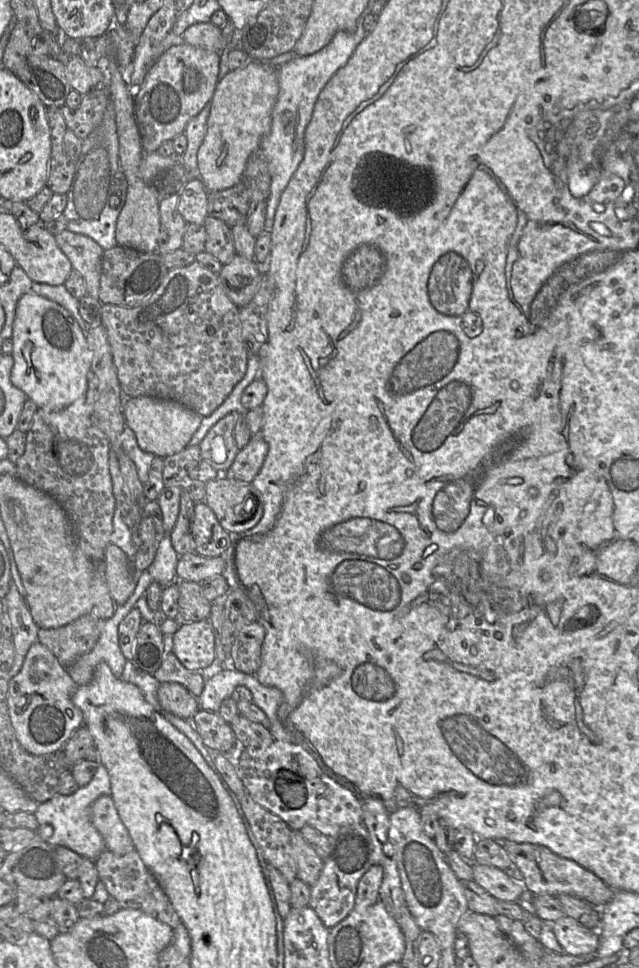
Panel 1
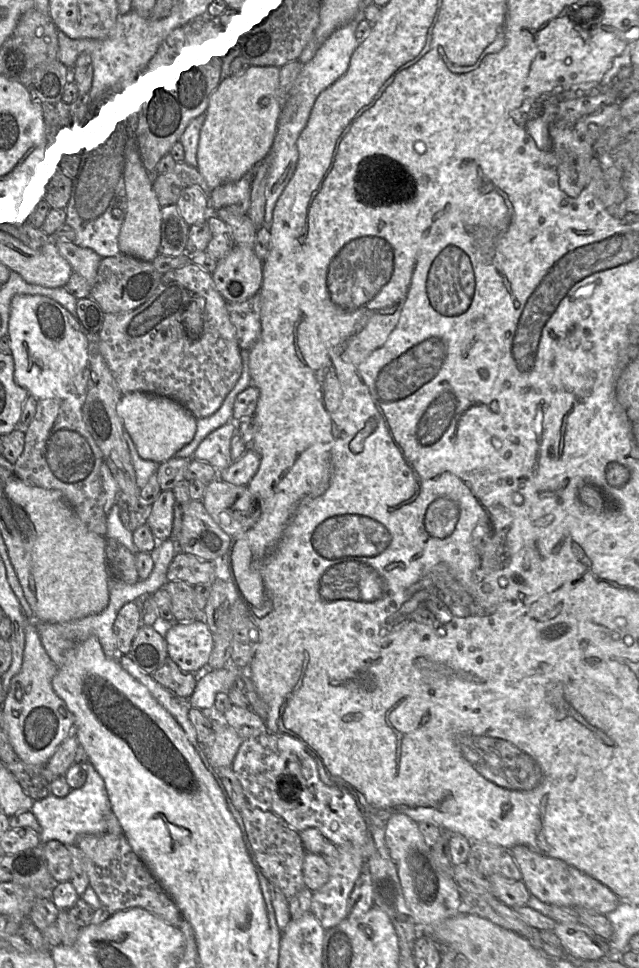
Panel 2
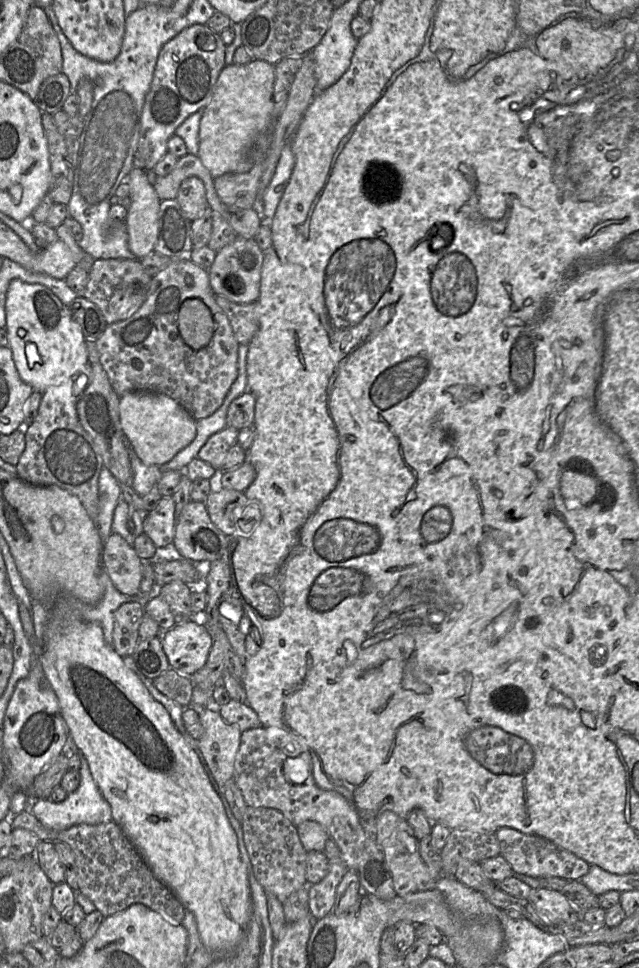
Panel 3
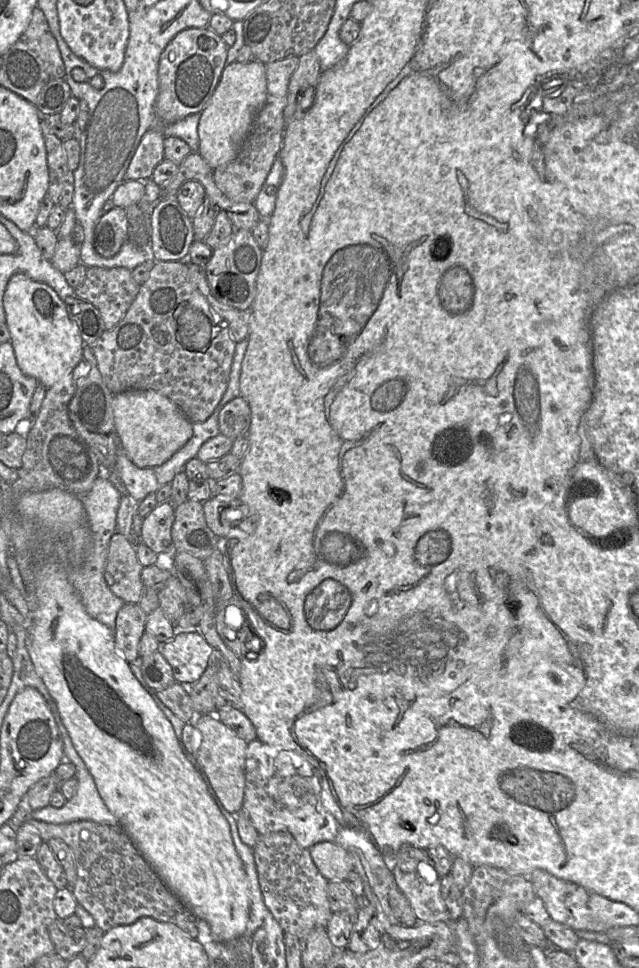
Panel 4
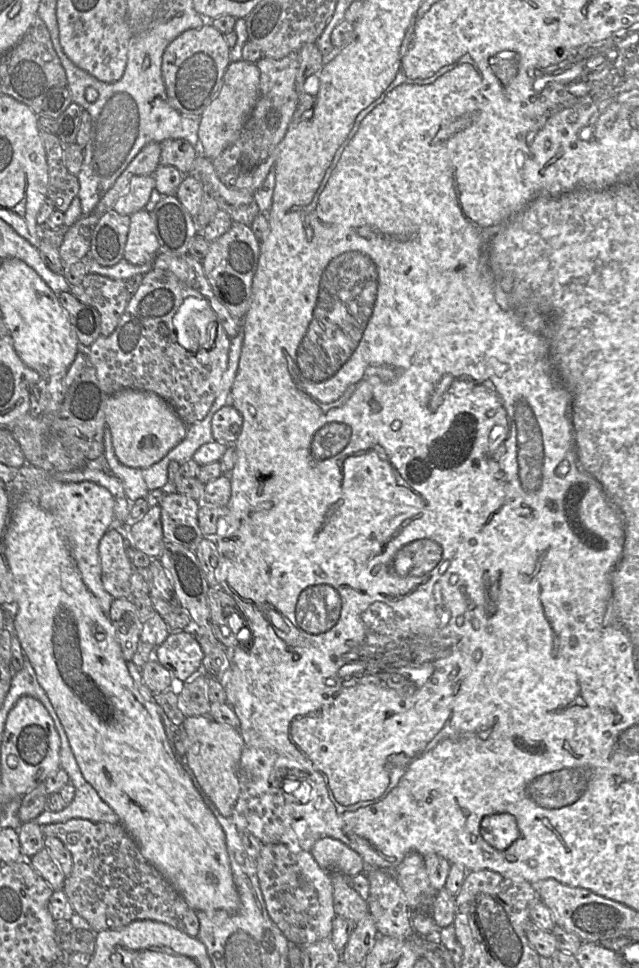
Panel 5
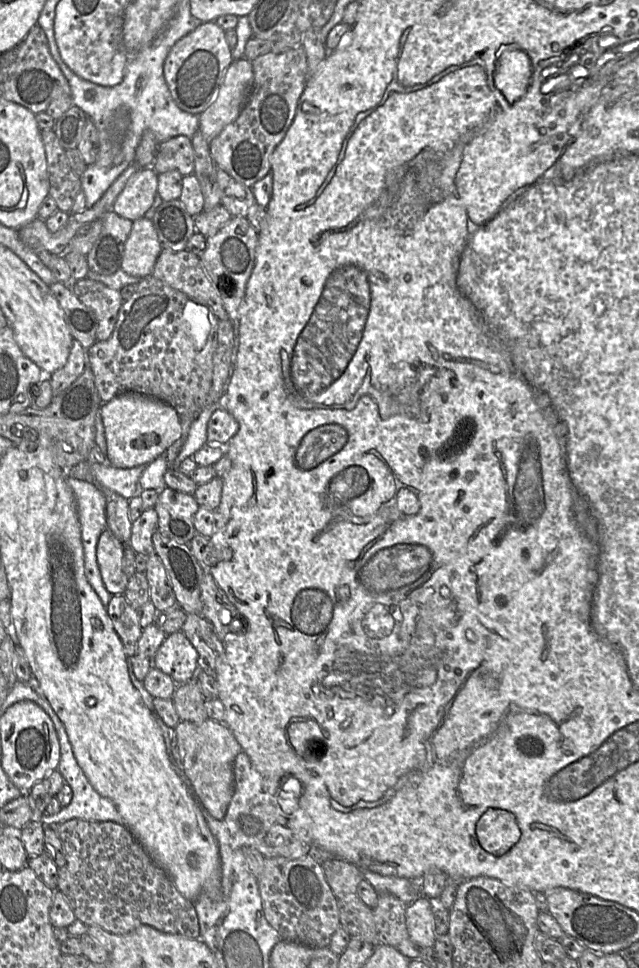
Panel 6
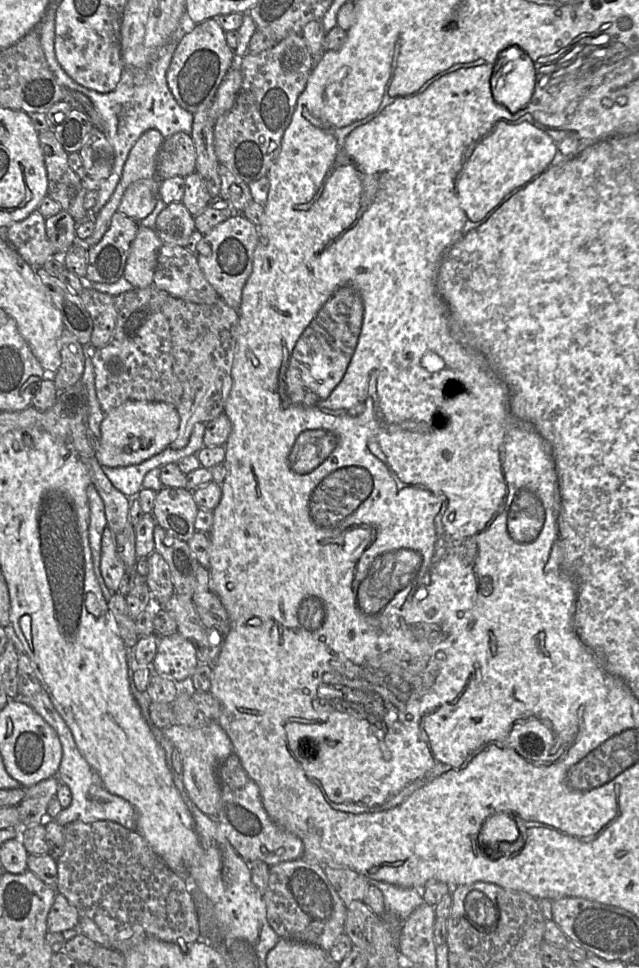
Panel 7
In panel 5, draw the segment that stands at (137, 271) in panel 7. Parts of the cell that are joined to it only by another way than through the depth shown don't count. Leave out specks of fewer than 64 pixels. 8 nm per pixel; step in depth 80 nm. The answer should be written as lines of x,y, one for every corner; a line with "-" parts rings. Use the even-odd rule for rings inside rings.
142,209
133,213
123,259
134,265
143,265
153,263
158,253
159,242
151,212

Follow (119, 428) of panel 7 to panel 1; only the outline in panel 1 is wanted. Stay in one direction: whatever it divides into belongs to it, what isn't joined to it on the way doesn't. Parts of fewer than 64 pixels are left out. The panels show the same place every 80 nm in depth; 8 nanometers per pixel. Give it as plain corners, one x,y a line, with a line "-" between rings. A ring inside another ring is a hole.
149,396
125,398
123,399
125,424
134,431
139,447
163,459
188,446
203,418
194,410
171,399

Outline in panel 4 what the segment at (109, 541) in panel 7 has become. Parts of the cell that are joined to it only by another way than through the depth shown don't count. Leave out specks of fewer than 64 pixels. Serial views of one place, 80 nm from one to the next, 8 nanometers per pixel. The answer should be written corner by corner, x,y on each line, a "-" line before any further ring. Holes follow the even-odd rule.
115,531
107,554
105,580
112,593
126,603
138,604
144,592
141,580
143,566
127,538

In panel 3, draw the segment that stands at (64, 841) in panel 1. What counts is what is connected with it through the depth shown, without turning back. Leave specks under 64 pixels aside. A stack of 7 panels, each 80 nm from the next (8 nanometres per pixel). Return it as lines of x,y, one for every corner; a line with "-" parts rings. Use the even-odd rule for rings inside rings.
68,731
68,739
64,753
66,753
69,758
72,754
77,754
80,758
81,784
79,788
75,792
68,794
67,798
59,803
55,803
50,799
29,798
29,811
46,828
55,831
67,830
79,824
100,825
113,822
111,807
101,794
95,780
93,779
88,762
73,742
70,731

